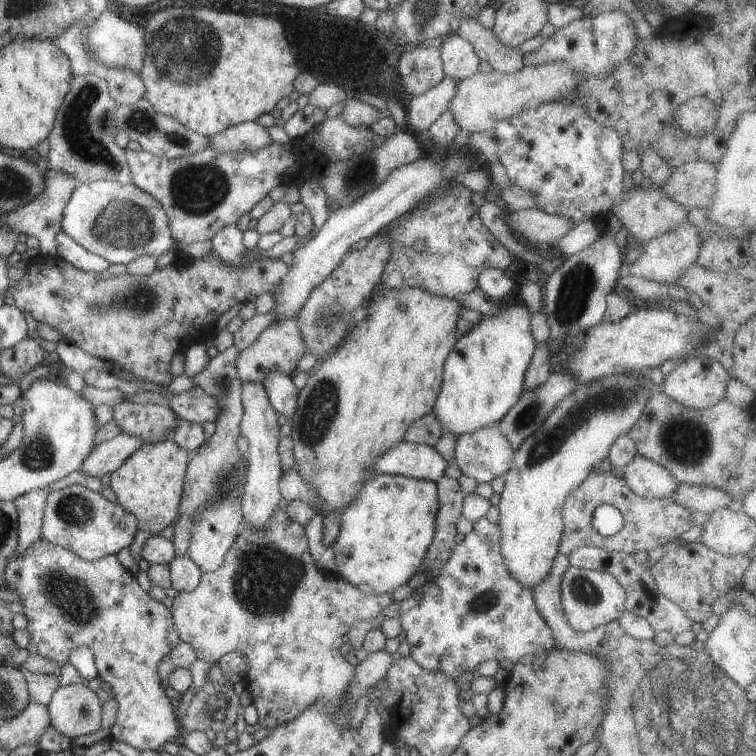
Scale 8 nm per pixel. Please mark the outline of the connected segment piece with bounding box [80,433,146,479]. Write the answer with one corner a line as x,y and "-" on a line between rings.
119,433
111,440
102,441
90,452
90,455
81,463
80,469
86,474
100,479
105,474
111,474
117,470
126,458
129,458
143,442
139,437
130,436
127,433

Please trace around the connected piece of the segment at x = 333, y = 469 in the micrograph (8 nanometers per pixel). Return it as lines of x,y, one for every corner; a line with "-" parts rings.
379,285
364,305
368,313
366,318
362,322
355,323
352,326
343,341
334,351
323,358
320,369
315,374
309,376
306,386
299,391
298,407
294,417
290,419
290,425
292,426
292,435
290,438
294,442
295,468
300,477
309,486
312,486
315,489
315,493
319,495
319,501
323,505
323,512
320,513
322,516
325,516
332,510
336,510
337,514
341,516
349,503
357,497
361,484
370,478
370,475
366,475
365,473
371,468
375,460
392,446
403,441
404,434
412,422
418,421
418,418
426,414
433,413
434,402
442,387
445,361
458,341
458,338
456,338
456,325
460,317
461,308
464,307
459,298
460,296
442,297
441,295
430,293
428,290
418,287
404,286
396,289

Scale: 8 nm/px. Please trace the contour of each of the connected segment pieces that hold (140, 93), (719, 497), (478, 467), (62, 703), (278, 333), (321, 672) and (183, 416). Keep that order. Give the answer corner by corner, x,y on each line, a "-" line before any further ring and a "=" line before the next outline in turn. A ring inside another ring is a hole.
105,68
101,72
117,105
134,105
145,96
145,85
138,73
125,69
=
679,484
672,499
688,511
707,514
727,507
734,498
729,491
718,487
=
499,422
463,435
456,442
455,462
465,476
479,483
490,483
507,472
512,465
514,451
508,438
501,434
=
86,685
60,686
47,707
51,726
71,740
83,735
91,736
101,730
103,704
97,694
=
298,313
284,319
278,319
260,334
260,337
245,350
240,352
236,360
238,377
243,383
263,383
271,371
292,376
305,353
307,347
299,330
=
278,509
264,527
254,529
242,524
242,530
222,566
216,571
202,573
199,586
193,592
176,594
170,610
179,638
193,647
198,658
216,661
231,651
246,654
248,660
252,658
247,689
252,693
253,705
258,710
258,727
274,730
297,718
321,699
338,727
348,729
350,726
358,730
364,719
362,710
352,710
347,701
347,691
356,677
357,666
346,662
342,656
342,637
358,621
380,619
381,613
392,602
390,593
367,594
342,578
328,578
320,574
303,526
=
197,386
188,392
174,394
168,407
180,420
200,424
214,423
221,412
219,401

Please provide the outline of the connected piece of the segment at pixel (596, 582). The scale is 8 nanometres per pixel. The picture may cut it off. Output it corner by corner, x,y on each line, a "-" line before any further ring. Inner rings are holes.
569,567
561,579
561,606
566,621
578,633
584,633
601,625
619,621
625,612
626,592
610,574

